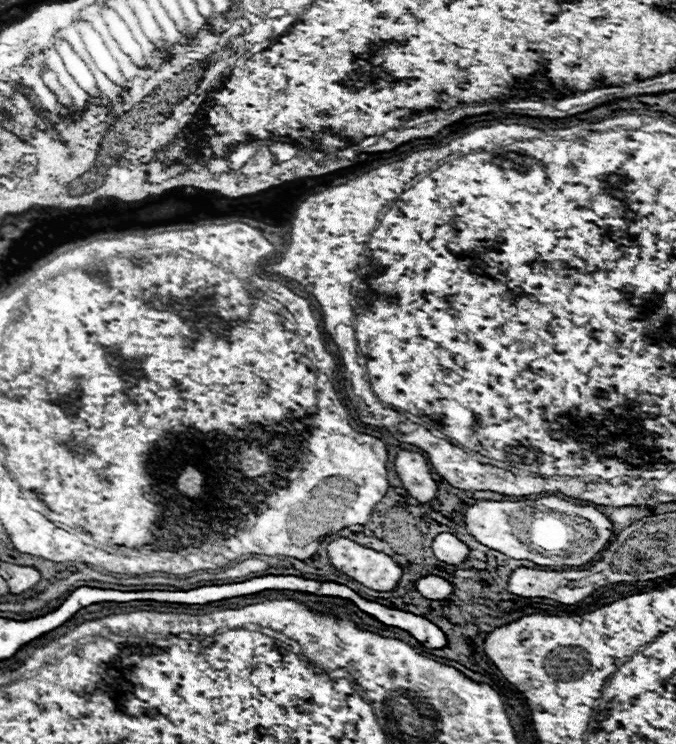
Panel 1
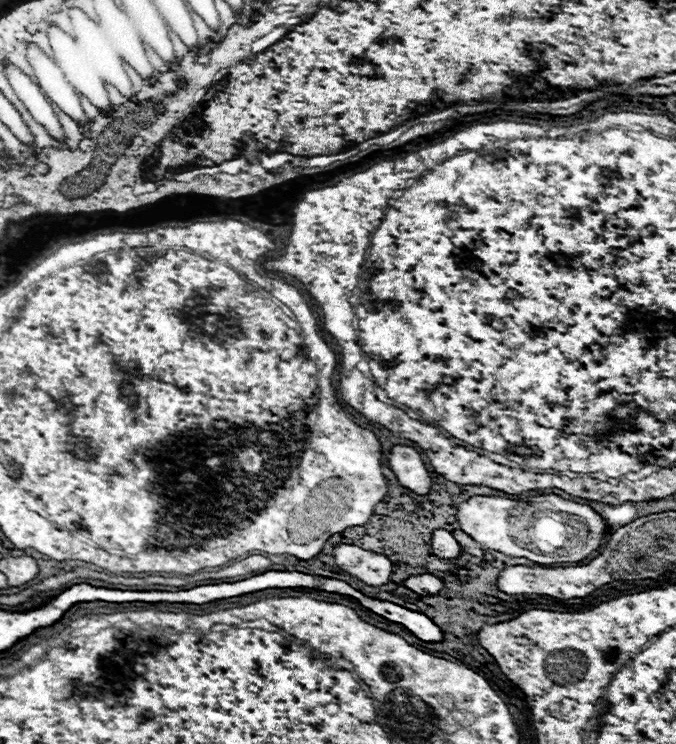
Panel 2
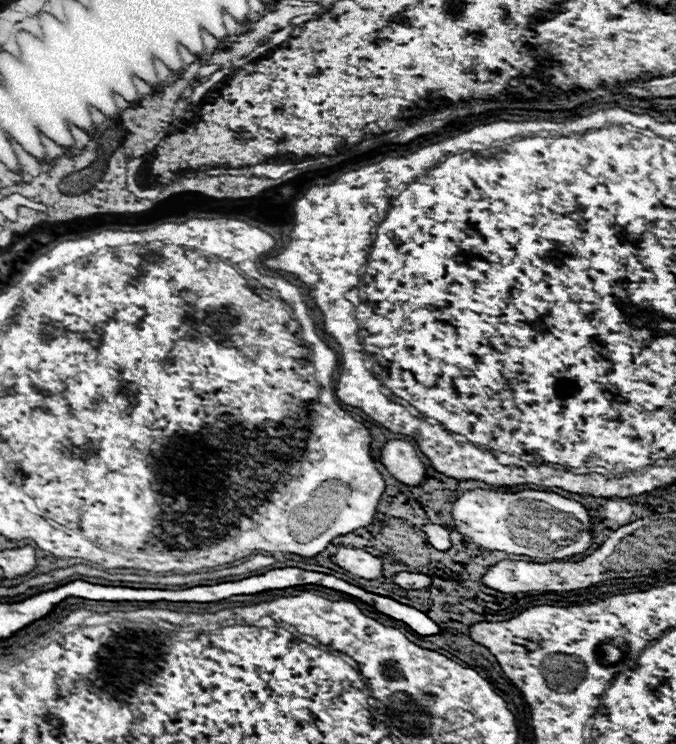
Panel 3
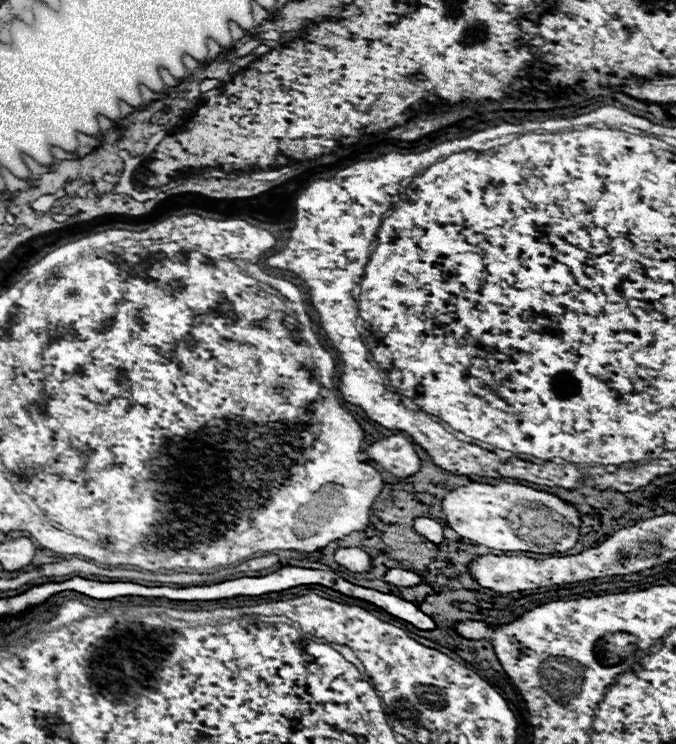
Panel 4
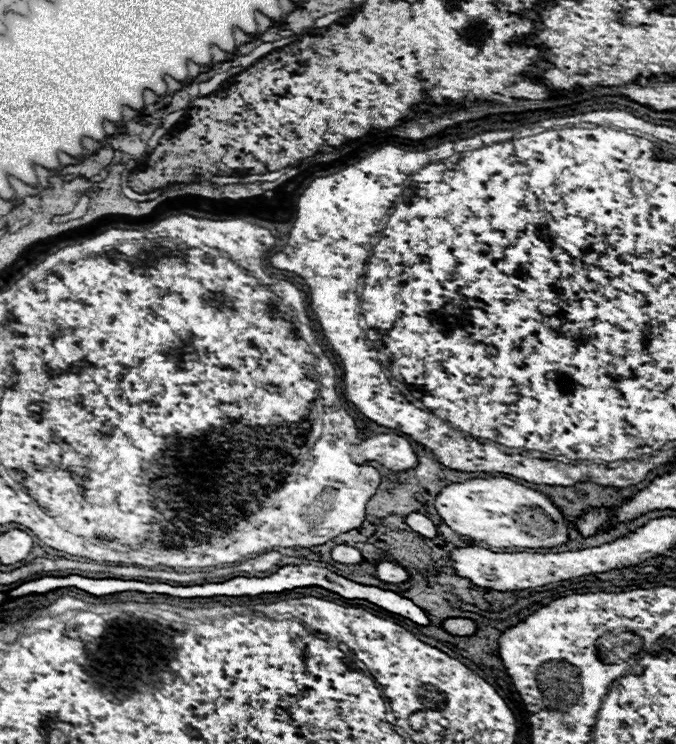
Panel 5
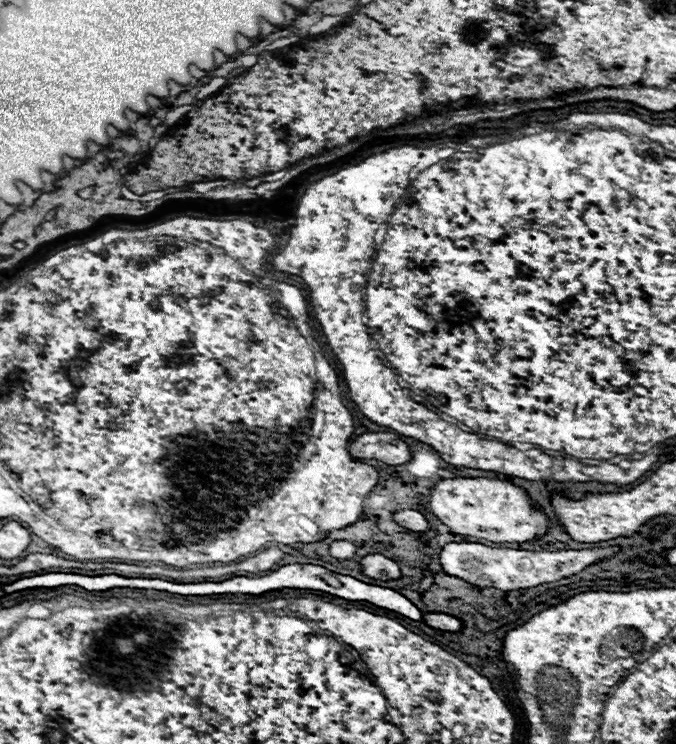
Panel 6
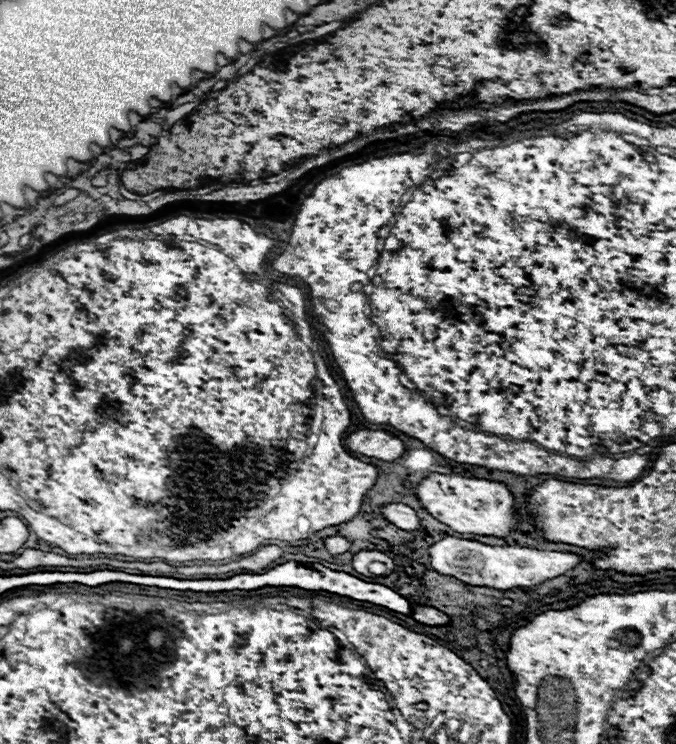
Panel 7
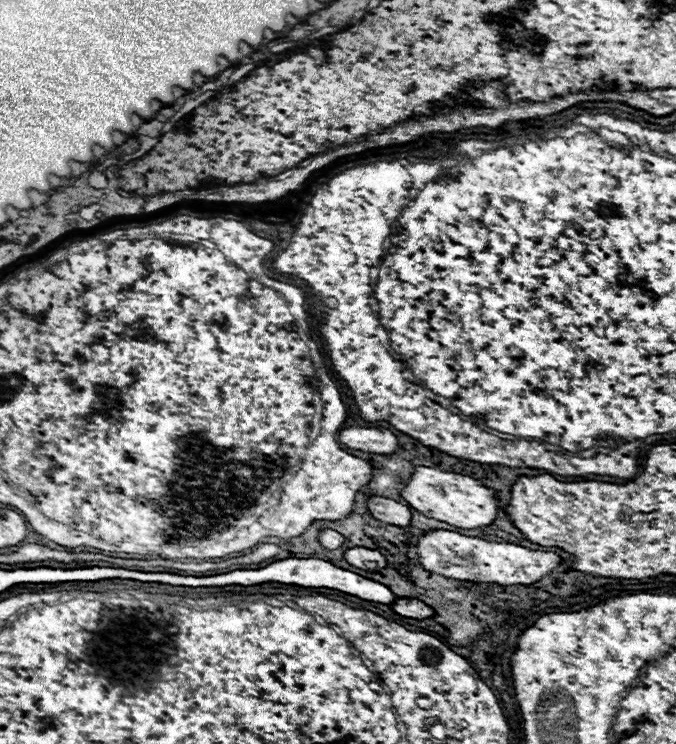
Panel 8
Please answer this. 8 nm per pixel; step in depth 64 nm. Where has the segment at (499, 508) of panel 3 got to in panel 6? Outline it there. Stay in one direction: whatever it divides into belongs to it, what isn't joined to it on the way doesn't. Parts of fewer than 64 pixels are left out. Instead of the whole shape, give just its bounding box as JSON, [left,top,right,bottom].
[430,478,552,542]

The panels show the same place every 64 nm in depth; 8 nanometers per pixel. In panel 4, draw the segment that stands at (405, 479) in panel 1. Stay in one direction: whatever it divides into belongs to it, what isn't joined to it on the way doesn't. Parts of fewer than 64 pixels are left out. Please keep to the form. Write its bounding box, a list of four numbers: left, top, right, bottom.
[358,434,420,478]

